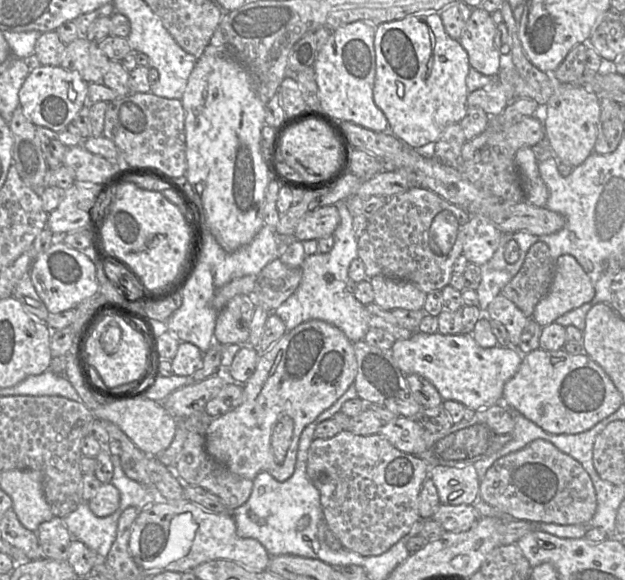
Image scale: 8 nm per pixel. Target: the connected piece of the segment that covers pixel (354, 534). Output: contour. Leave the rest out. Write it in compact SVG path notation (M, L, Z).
M348 430L329 439L314 438L308 449L306 472L320 493L324 520L344 549L378 556L390 549L419 520L419 494L430 466L419 456L402 452L380 434L361 436Z

